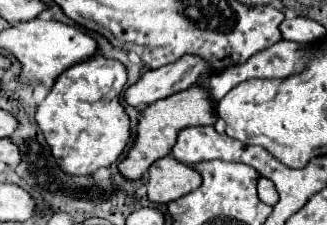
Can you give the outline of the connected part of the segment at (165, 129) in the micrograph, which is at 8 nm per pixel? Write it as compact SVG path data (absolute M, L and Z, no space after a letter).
M193 85L185 91L179 91L175 95L169 95L165 99L147 105L137 125L137 139L127 159L119 165L119 171L127 179L141 179L157 159L167 157L171 153L179 129L191 125L215 125L217 115L213 115L213 111L215 111L215 101L211 101L211 93L207 93L207 85Z

